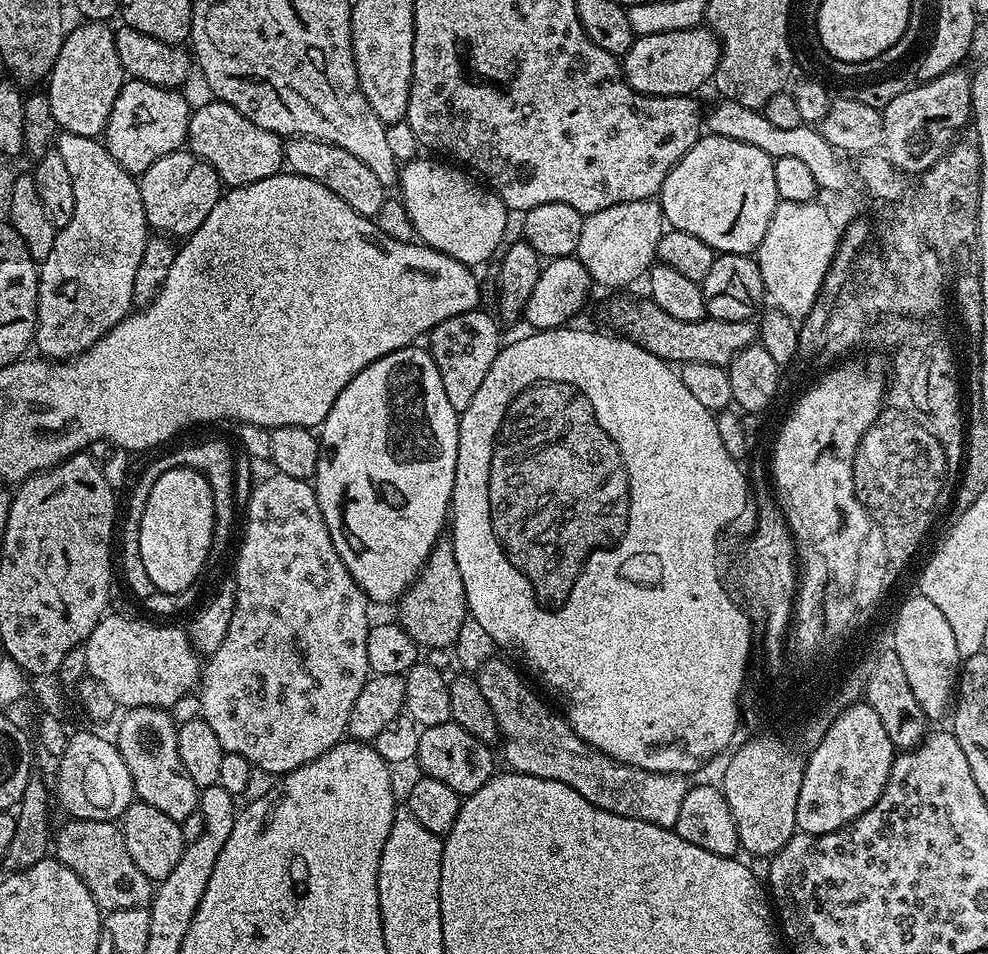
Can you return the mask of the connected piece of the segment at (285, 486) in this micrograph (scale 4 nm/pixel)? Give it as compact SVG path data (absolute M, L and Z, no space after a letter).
M272 474L252 492L248 500L248 525L244 528L244 541L240 544L240 557L236 560L236 601L234 602L234 618L230 618L230 630L226 630L226 638L222 638L222 646L207 657L198 681L200 692L199 715L214 730L218 742L222 742L225 752L240 754L253 768L261 768L279 778L286 772L298 770L298 766L306 766L306 762L314 762L326 750L330 750L345 739L350 710L354 710L354 701L362 686L368 681L370 669L366 658L366 638L370 627L368 608L370 601L358 586L356 579L346 570L346 562L334 550L334 538L330 538L330 530L326 526L326 518L322 518L322 510L318 506L315 487L307 480L290 478Z

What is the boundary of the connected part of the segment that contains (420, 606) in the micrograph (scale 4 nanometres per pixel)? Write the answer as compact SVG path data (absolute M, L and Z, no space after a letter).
M451 539L437 540L427 564L420 569L416 583L398 601L400 627L414 638L414 642L424 650L427 648L448 648L455 645L462 622L469 619L466 590L462 586L462 574L458 574L458 562L454 558Z

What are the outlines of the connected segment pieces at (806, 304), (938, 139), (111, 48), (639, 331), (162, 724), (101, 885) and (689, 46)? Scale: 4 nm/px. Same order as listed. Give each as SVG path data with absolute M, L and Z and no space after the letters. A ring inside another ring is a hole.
M780 200L770 218L770 226L766 226L766 238L762 238L754 253L767 299L772 299L771 307L793 318L810 314L840 238L841 229L836 228L831 214L820 202Z
M957 66L940 77L917 83L917 88L905 87L894 102L883 110L883 151L889 162L905 174L923 174L945 159L948 151L956 144L959 133L969 127L972 116L972 77L963 67Z
M80 22L76 29L69 31L58 50L58 58L52 71L46 77L46 95L50 102L50 111L54 114L54 122L60 132L82 134L83 136L99 137L103 133L110 110L114 106L114 98L122 90L126 73L118 58L115 31L104 22Z
M618 294L608 304L608 320L623 339L632 340L645 348L660 360L666 360L673 366L683 366L689 362L706 362L727 366L742 350L757 343L758 328L751 319L713 320L705 318L698 322L682 322L682 318L670 318L650 298L639 300L636 296ZM622 296L622 297L620 297Z
M134 708L125 711L123 715L124 721L121 722L116 736L114 735L114 743L122 754L122 762L126 762L132 775L132 791L135 799L141 804L149 804L162 810L162 814L166 814L166 818L174 818L179 821L190 818L190 814L194 814L200 807L201 789L196 787L194 778L190 778L190 774L186 774L186 766L182 766L182 762L178 758L177 721L172 721L168 717L171 715L162 708Z
M71 818L65 821L65 824L54 832L55 859L70 870L74 870L78 878L82 878L86 890L90 890L101 913L107 914L127 908L148 908L152 902L153 881L148 880L146 874L138 870L134 858L130 858L119 823L110 820L73 820Z
M704 26L683 28L673 32L659 32L649 36L637 36L630 50L622 57L622 75L624 81L634 90L647 96L692 96L715 77L720 61L720 42L716 33Z

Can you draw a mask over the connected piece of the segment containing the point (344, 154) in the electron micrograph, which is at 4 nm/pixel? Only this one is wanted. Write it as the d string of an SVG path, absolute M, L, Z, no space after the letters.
M292 138L284 146L284 162L287 171L293 176L310 178L326 190L334 190L350 210L358 210L358 214L374 218L378 210L382 210L386 199L386 190L382 182L362 162L362 158L354 158L350 150L342 150L342 146L327 144L321 140L310 140L307 138Z

